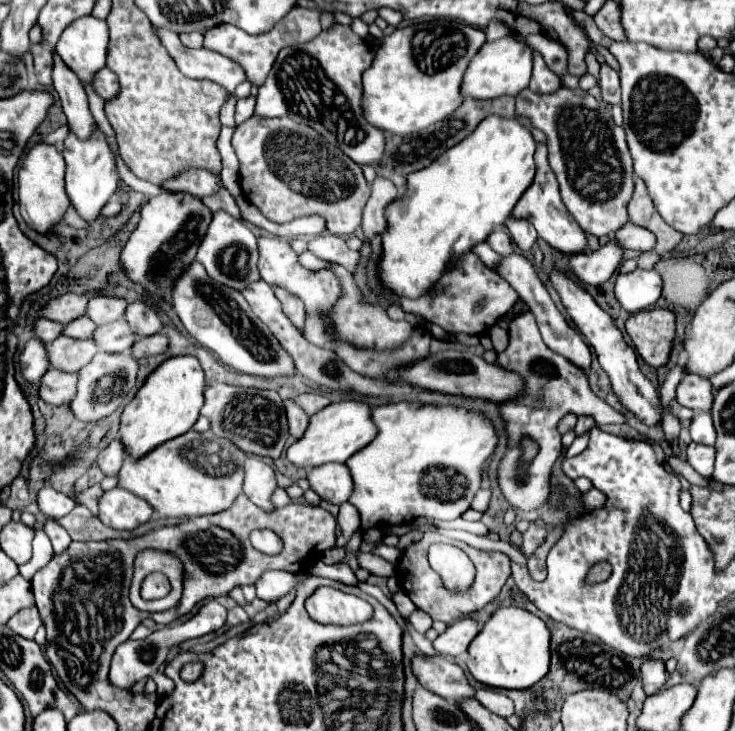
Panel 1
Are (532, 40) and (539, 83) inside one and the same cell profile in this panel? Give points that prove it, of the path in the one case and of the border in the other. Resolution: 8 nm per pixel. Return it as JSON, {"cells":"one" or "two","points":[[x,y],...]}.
{"cells":"two","points":[[534,51],[539,52],[549,69],[561,78],[563,87]]}

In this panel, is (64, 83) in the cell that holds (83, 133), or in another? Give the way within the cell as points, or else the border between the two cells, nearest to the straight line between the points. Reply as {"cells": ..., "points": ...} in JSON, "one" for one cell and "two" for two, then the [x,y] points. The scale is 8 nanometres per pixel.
{"cells":"one","points":[[80,111]]}

